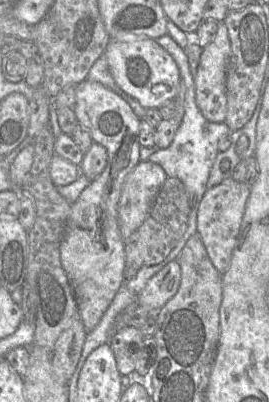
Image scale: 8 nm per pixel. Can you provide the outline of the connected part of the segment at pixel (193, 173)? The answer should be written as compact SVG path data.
M168 34L154 40L173 57L179 68L180 80L186 87L186 96L184 103L185 114L181 125L176 131L171 145L166 149L153 149L149 153L147 160L160 165L164 169L168 177L175 177L183 182L186 188L187 195L189 197L190 213L185 233L178 241L176 246L172 249L172 251L168 254L168 256L165 258L165 260L163 260L159 264L141 267L140 269L138 269L136 275L131 280L129 280L128 282L123 281L121 286L126 285L127 288L135 295L138 295L143 290L149 279L157 272L159 272L167 263L171 261L177 261L177 258L180 255L183 247L185 246L187 240L192 235L197 233L196 227L198 206L204 193L207 190L207 181L210 175L210 171L215 161L215 158L219 153L218 141L220 137L231 132L225 122L214 123L209 122L207 119L205 119L200 109L196 105L194 77L190 71L188 58L184 52L184 49L182 49Z

